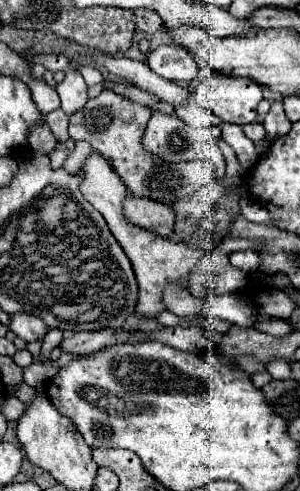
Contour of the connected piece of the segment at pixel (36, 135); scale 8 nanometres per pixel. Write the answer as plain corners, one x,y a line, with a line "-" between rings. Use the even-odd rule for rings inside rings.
47,125
41,127
41,129
37,129
37,131
33,131
31,135
33,135
33,137
31,137
31,147
33,147
37,153
49,155
49,153
57,147
57,141
53,139
53,135
51,135
51,131
49,131

